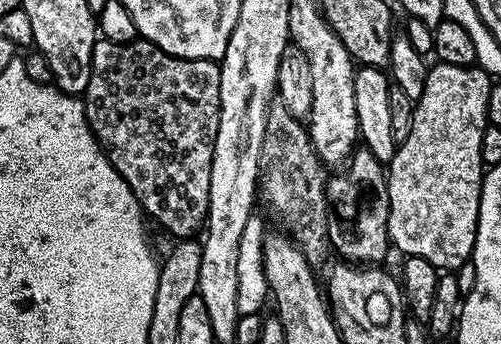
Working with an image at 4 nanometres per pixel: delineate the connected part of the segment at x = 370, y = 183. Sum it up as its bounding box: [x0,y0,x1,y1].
[327,146,391,265]

